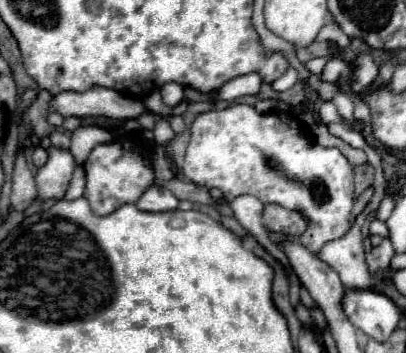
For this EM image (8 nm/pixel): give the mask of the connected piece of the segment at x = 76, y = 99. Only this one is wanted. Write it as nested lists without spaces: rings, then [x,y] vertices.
[[[94,86],[88,92],[62,92],[52,98],[52,110],[60,112],[64,118],[114,118],[114,120],[130,120],[146,114],[146,106],[140,100],[132,100],[120,92]]]

